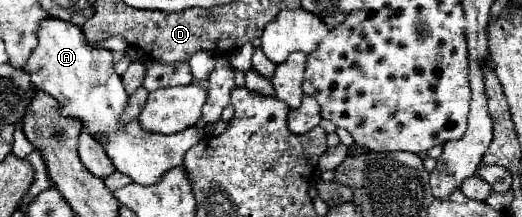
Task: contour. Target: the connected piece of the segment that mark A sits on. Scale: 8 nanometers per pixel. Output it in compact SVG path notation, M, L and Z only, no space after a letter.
M42 19L38 27L38 45L22 67L32 81L32 87L46 91L60 105L62 113L76 117L88 131L100 139L114 167L128 175L134 183L150 185L158 181L170 167L182 165L184 153L202 139L198 127L188 127L174 135L157 135L142 129L138 119L124 127L118 127L120 111L126 107L128 93L124 91L120 75L114 71L114 59L110 49L90 47L80 27L62 19Z

